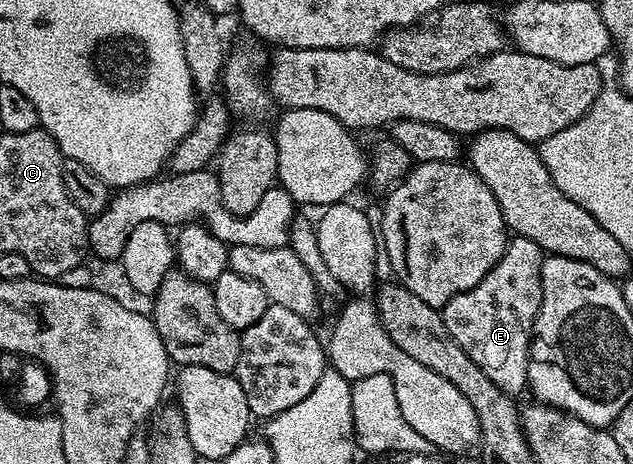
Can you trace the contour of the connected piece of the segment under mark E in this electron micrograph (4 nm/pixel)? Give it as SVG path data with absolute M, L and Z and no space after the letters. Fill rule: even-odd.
M513 236L495 267L473 289L454 295L442 310L446 331L450 331L458 347L462 347L502 391L513 395L525 392L528 384L528 354L542 303L545 256L538 243Z

